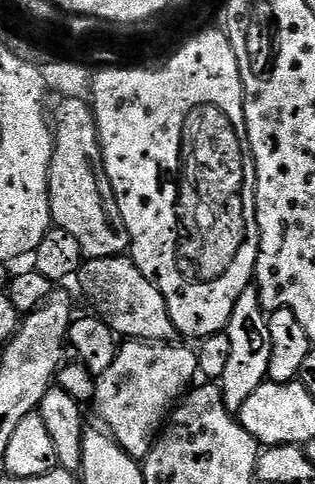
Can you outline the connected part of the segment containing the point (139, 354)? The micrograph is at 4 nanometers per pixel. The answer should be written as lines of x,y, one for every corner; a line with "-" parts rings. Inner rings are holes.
126,339
117,349
115,362
111,362
109,369
96,377
94,383
97,385
93,388
93,404
98,418
106,424
108,435
138,462
149,455
175,405
190,391
192,380
199,376
196,351
175,345

